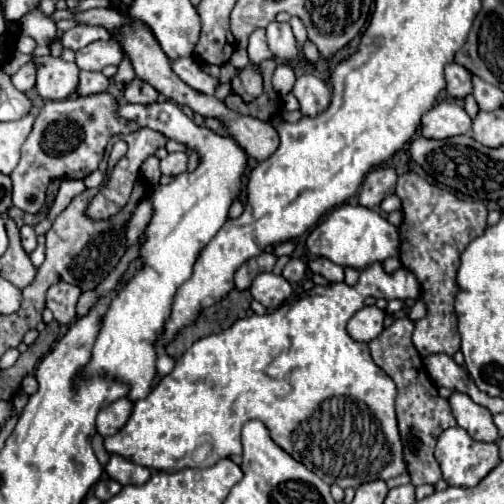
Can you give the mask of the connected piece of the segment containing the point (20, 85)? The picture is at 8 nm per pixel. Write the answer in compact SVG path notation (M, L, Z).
M36 62L24 64L24 66L12 76L12 84L14 84L20 92L32 90L34 84L36 84L36 70L38 70L38 64L36 64Z

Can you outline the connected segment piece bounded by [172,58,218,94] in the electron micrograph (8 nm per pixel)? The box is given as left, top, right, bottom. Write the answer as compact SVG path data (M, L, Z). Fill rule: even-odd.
M178 58L172 62L172 70L180 80L184 80L188 86L202 94L214 94L214 88L218 86L218 78L208 76L202 72L202 68L196 64L194 58Z

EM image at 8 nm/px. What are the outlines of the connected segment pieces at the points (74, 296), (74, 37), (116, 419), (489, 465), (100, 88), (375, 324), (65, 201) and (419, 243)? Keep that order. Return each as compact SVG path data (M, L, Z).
M60 282L48 290L46 306L52 310L54 318L60 320L60 324L68 324L76 318L78 298L80 298L80 288L66 284L66 282Z
M76 26L72 30L66 30L64 36L62 36L62 46L64 48L70 48L74 52L78 52L80 48L84 48L86 44L90 42L96 42L96 40L110 40L112 36L108 34L106 28L102 26Z
M120 398L116 402L112 402L110 406L102 408L98 412L98 418L96 418L96 428L98 428L98 434L102 436L112 436L116 434L128 420L130 412L132 412L132 400L130 398Z
M460 426L448 428L448 430L444 430L440 434L438 446L436 446L436 458L438 458L438 464L442 468L442 476L444 476L444 480L450 486L468 486L468 488L476 486L500 462L498 444L496 442L492 442L492 444L488 444L488 442L476 442Z
M80 72L80 86L78 86L78 94L88 96L88 94L98 94L98 92L106 92L110 86L110 78L106 78L102 72Z
M366 306L350 318L346 332L352 340L370 342L384 330L382 324L384 324L384 312L378 310L376 306Z
M70 178L62 180L60 190L58 190L58 196L56 196L56 200L54 200L54 204L52 204L50 212L48 212L48 220L54 222L54 218L56 218L62 210L68 208L68 204L72 202L72 198L78 196L78 194L82 194L84 190L86 190L86 186L84 186L82 180L70 180Z
M414 172L398 176L396 196L402 202L404 212L400 226L400 262L416 276L420 284L420 300L426 304L426 316L414 322L414 346L422 356L436 352L454 356L460 350L454 312L454 300L460 290L456 272L460 266L460 254L470 244L470 238L480 236L486 230L486 206L460 200L452 192L426 182Z

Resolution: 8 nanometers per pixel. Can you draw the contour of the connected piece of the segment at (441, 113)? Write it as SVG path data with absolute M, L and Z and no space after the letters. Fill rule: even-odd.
M438 102L430 112L422 116L422 136L424 138L452 138L468 134L472 130L472 118L462 106L454 102Z

